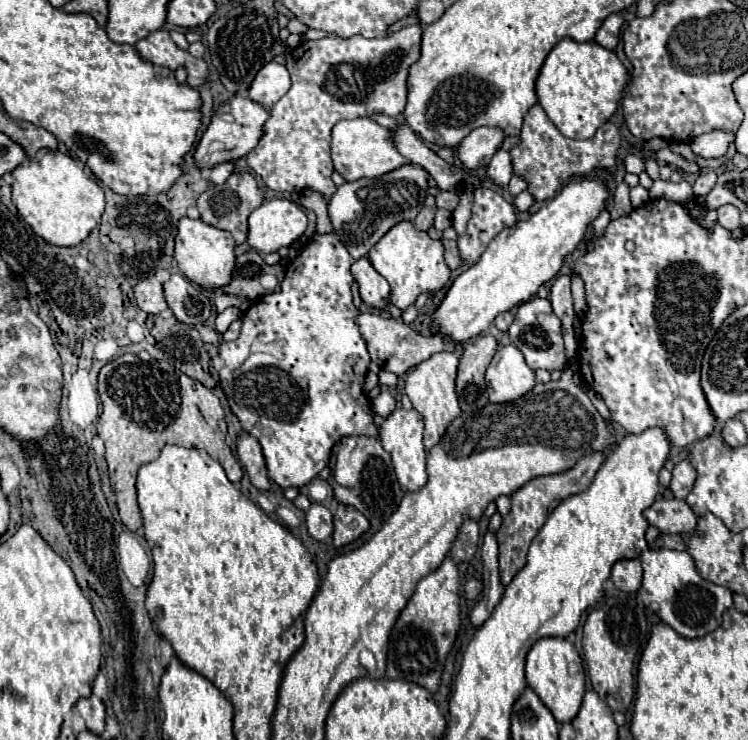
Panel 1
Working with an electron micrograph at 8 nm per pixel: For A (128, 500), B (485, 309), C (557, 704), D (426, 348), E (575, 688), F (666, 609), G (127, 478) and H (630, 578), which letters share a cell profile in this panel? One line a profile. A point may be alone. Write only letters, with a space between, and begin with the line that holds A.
A G
B
C E
D
F
H

